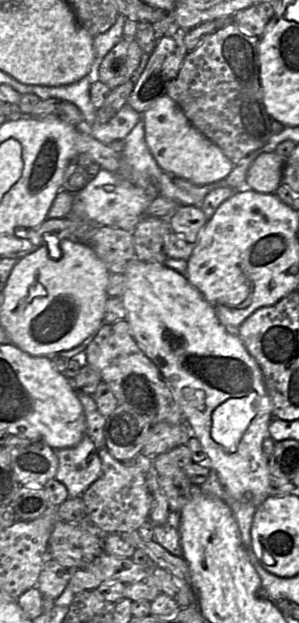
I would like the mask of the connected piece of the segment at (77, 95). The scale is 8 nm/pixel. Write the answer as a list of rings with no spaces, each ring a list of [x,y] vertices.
[[[86,75],[79,81],[58,87],[33,85],[33,87],[18,86],[17,92],[23,94],[35,94],[41,100],[57,98],[68,101],[76,105],[81,111],[84,121],[92,126],[96,119],[97,109],[93,106],[90,99],[90,86],[94,81]]]

